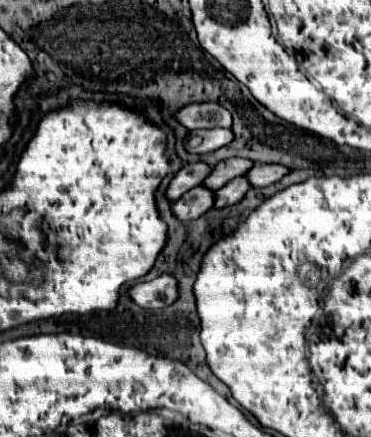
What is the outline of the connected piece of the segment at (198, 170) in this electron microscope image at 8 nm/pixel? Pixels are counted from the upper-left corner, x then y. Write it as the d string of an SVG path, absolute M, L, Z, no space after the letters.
M191 163L191 165L185 165L181 167L175 177L169 181L167 189L165 189L165 197L169 201L177 201L183 193L187 193L189 189L201 185L201 181L205 179L205 173L209 173L209 165L205 163Z

